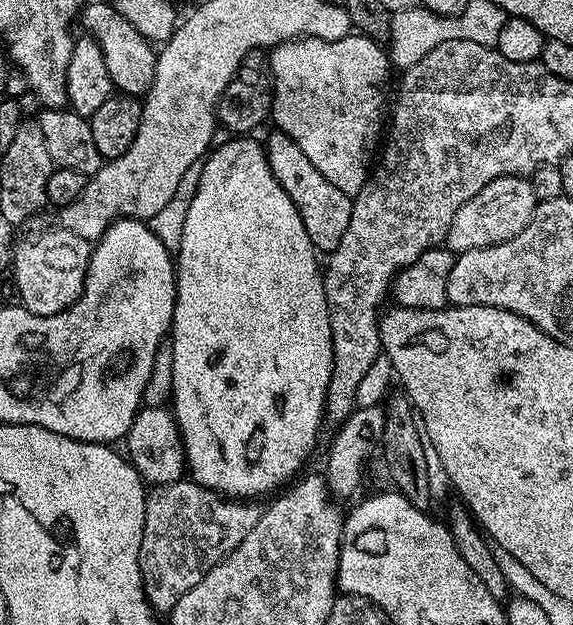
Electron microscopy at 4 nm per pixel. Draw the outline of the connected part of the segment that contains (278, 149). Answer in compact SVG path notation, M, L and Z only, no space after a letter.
M277 130L271 131L271 136L264 140L268 166L272 174L276 174L276 182L284 186L284 194L296 202L296 210L300 210L300 218L304 221L304 230L308 230L308 238L312 238L315 249L319 253L329 254L340 246L340 238L348 231L348 222L352 222L352 206L354 201L344 190L339 190L308 162L304 150L288 138L288 134Z

